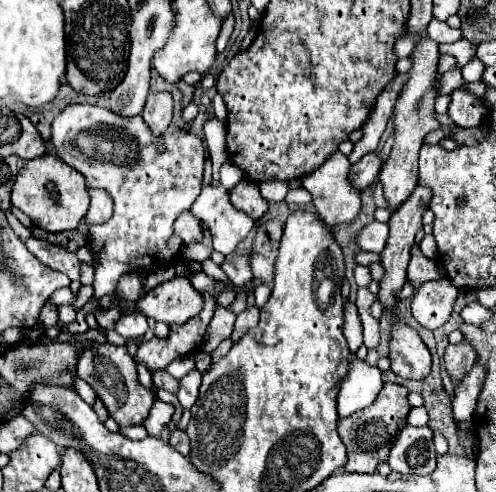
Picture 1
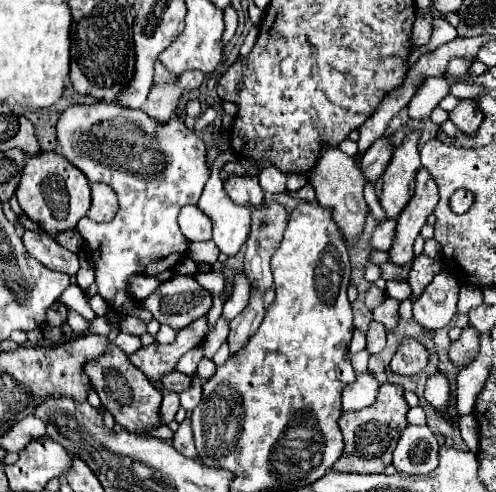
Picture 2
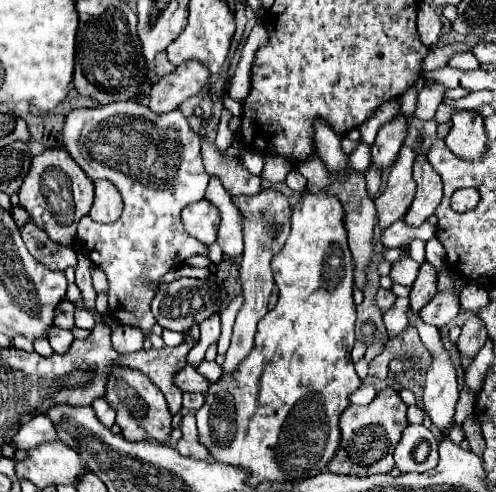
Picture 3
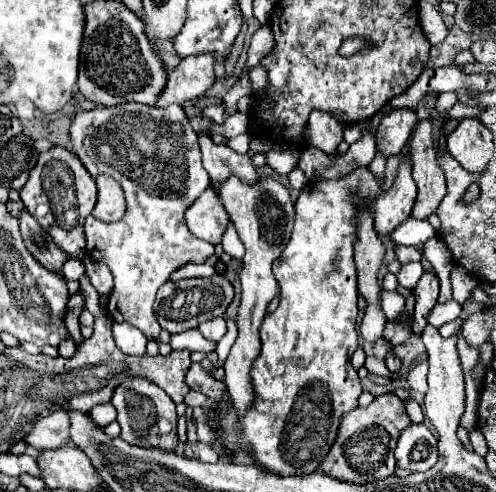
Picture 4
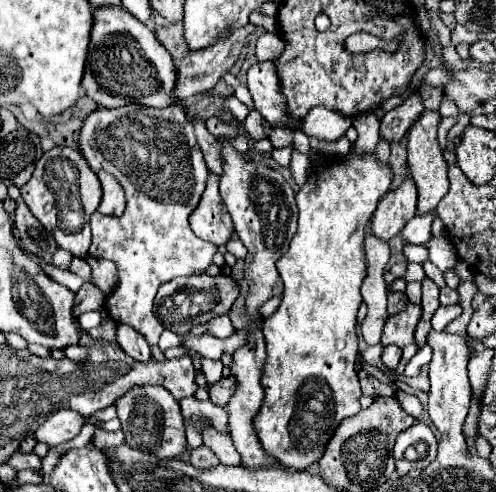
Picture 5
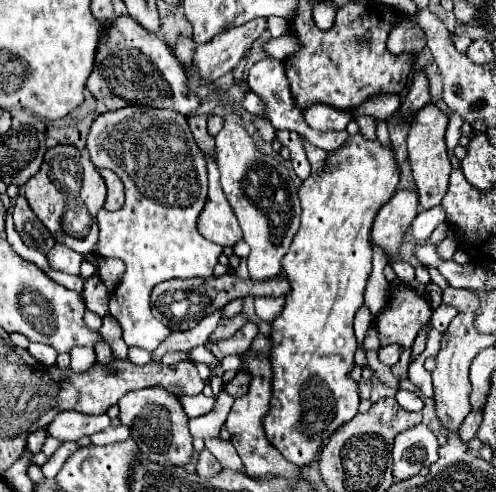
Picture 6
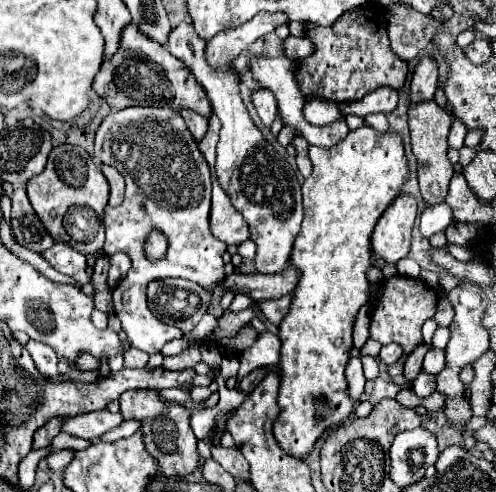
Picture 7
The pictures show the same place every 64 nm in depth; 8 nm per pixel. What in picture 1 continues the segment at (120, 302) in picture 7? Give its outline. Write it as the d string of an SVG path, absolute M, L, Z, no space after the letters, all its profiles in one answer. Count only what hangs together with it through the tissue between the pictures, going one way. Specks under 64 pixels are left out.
M74 104L66 106L52 122L52 132L50 132L50 142L54 150L58 152L60 160L78 170L84 178L88 188L100 188L106 190L112 200L114 200L114 214L108 222L90 226L88 240L90 246L100 254L98 262L94 264L96 268L96 278L94 278L94 298L102 298L104 294L112 294L116 288L116 280L132 270L142 270L142 268L158 268L166 260L172 260L182 242L174 234L172 224L180 212L188 210L194 200L200 194L200 184L202 184L202 172L204 172L204 144L198 136L184 132L176 126L168 126L168 130L162 136L162 142L166 150L160 154L154 148L154 138L150 130L146 128L142 116L122 118L116 116L114 112L90 104Z

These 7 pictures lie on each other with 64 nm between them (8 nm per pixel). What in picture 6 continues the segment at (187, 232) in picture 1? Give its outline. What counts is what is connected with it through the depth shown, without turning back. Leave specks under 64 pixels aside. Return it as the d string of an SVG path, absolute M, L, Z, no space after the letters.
M208 160L208 200L204 204L204 212L200 212L200 220L196 222L198 232L220 246L234 246L242 234L236 216L232 214L232 208L220 188L218 182L218 168L216 162Z

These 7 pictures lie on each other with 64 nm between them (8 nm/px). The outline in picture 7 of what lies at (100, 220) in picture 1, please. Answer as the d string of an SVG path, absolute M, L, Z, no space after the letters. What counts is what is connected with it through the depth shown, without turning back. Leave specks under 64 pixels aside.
M100 166L100 170L102 170L102 174L106 176L106 180L110 184L110 200L108 200L108 206L120 206L122 200L124 200L124 178L112 166Z

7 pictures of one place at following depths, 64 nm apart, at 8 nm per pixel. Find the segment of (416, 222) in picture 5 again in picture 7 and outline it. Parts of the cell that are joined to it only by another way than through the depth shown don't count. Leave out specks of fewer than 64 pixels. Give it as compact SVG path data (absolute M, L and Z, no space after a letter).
M436 204L428 206L420 216L420 234L430 238L432 234L446 230L452 224L452 210L448 204Z

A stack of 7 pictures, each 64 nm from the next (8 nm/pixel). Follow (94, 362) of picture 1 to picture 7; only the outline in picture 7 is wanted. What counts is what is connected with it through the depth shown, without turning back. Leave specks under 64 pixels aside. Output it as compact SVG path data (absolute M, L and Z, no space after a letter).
M128 390L120 396L120 414L124 420L140 422L140 432L144 432L144 446L148 454L156 458L160 470L168 476L188 476L198 466L196 436L190 428L190 412L178 402L166 400L158 390Z

